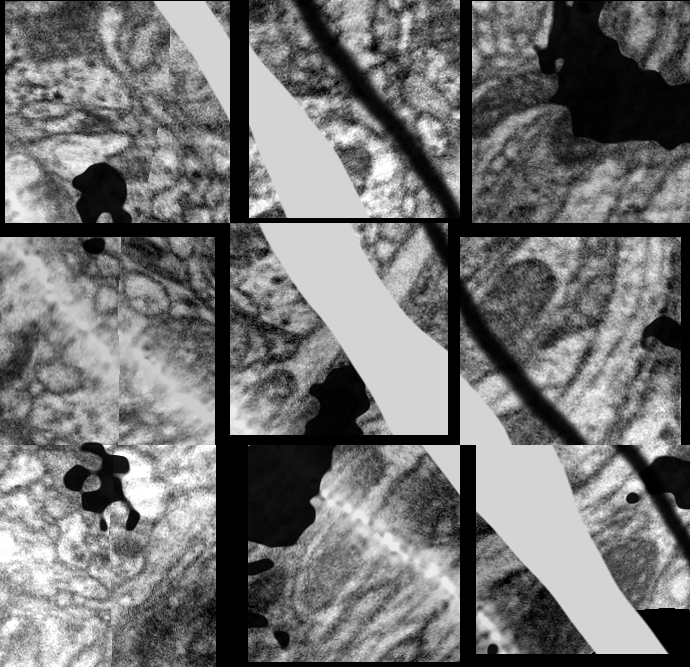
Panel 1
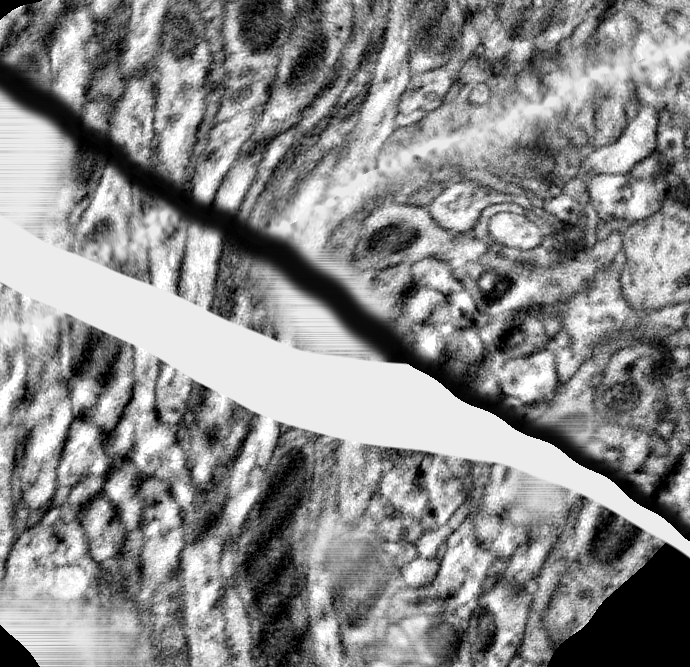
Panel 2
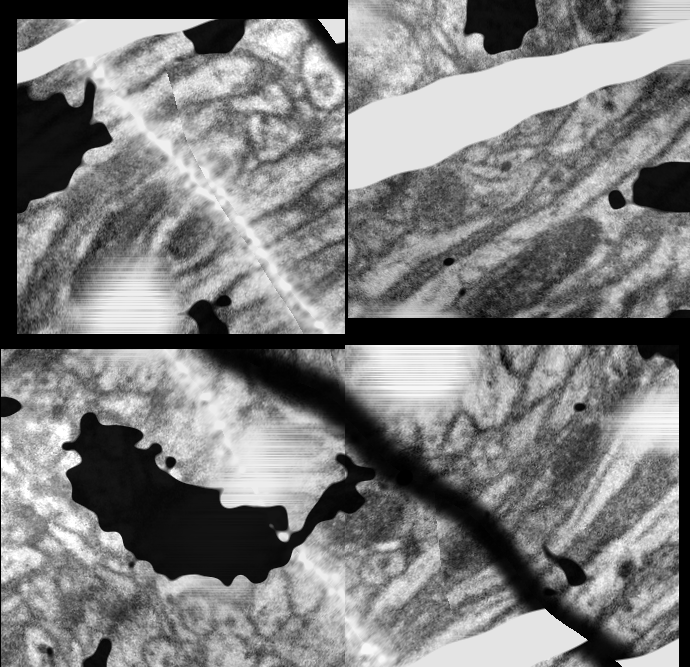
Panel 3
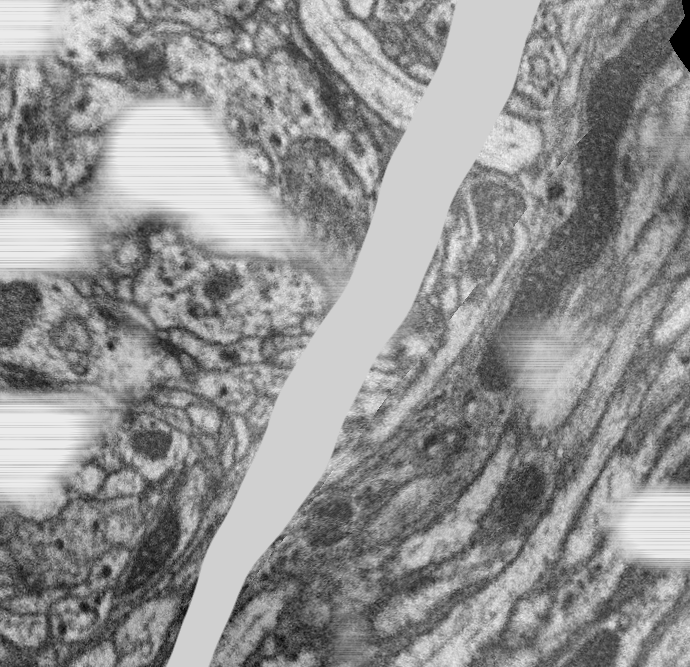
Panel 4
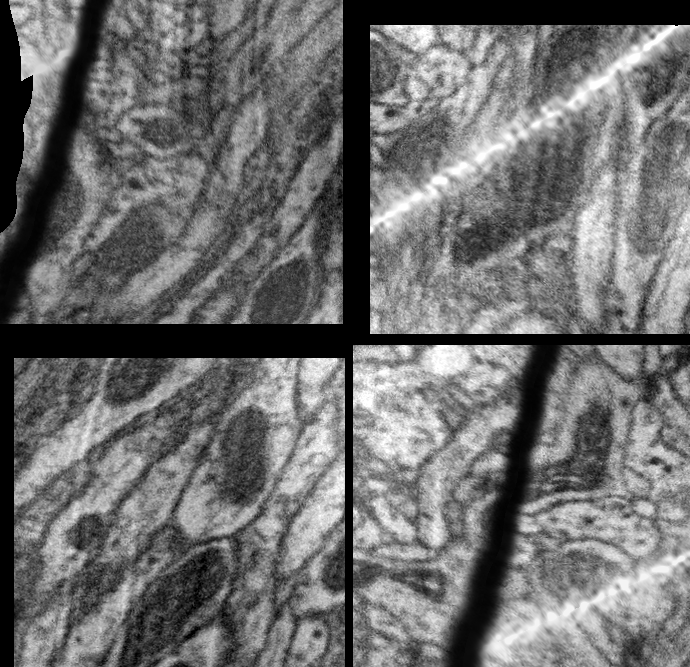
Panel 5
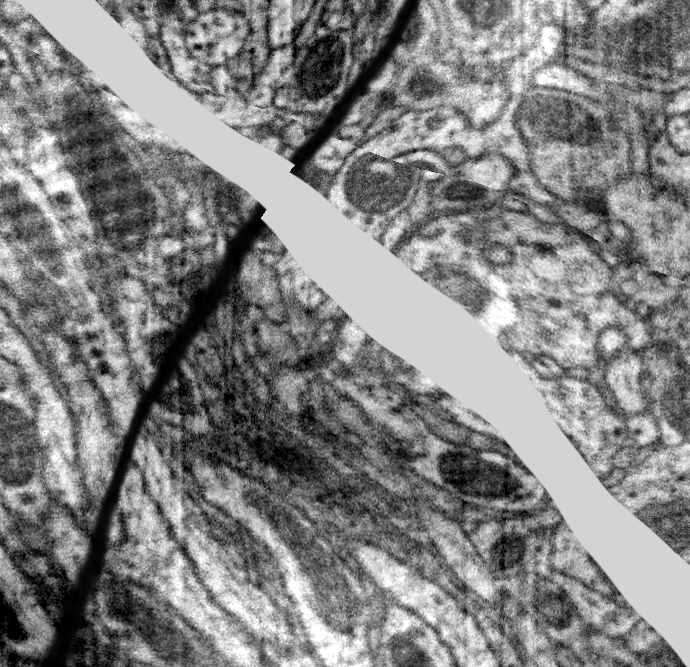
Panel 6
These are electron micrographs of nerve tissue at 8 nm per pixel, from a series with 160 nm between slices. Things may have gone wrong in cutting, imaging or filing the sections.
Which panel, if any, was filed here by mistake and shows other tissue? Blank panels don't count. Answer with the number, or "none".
none

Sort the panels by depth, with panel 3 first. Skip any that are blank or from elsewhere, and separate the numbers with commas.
3, 2, 5, 6, 1, 4

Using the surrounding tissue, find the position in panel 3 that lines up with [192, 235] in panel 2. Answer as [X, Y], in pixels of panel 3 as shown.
[152, 171]

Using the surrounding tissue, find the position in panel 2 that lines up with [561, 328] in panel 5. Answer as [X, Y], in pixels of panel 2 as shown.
[209, 468]

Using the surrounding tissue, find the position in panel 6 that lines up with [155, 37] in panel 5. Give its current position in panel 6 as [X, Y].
[524, 358]

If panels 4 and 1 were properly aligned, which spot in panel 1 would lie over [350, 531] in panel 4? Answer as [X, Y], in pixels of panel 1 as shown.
[526, 256]

